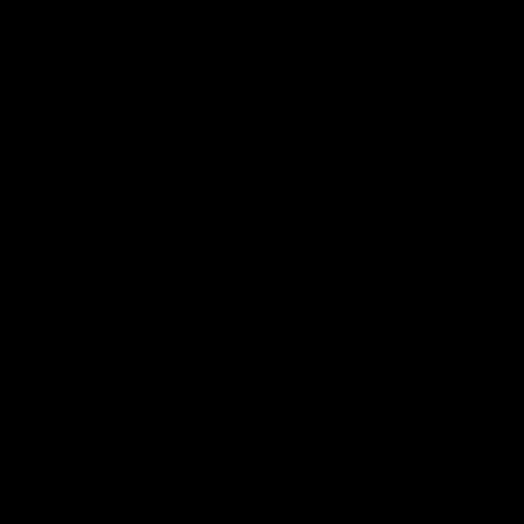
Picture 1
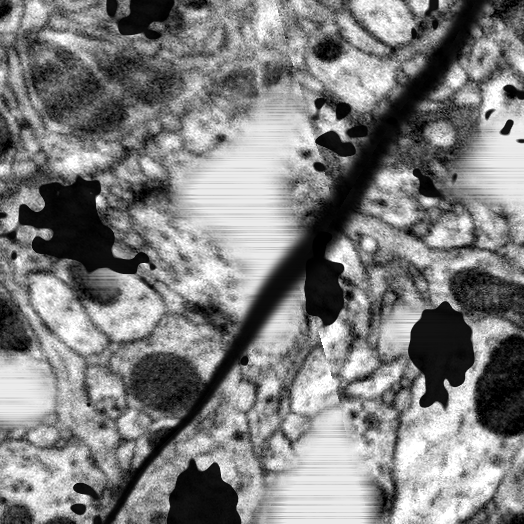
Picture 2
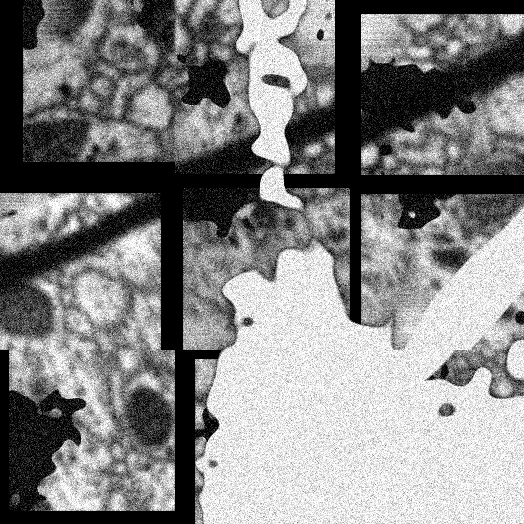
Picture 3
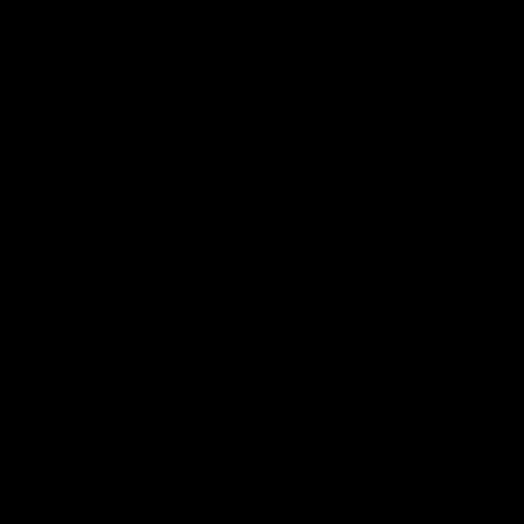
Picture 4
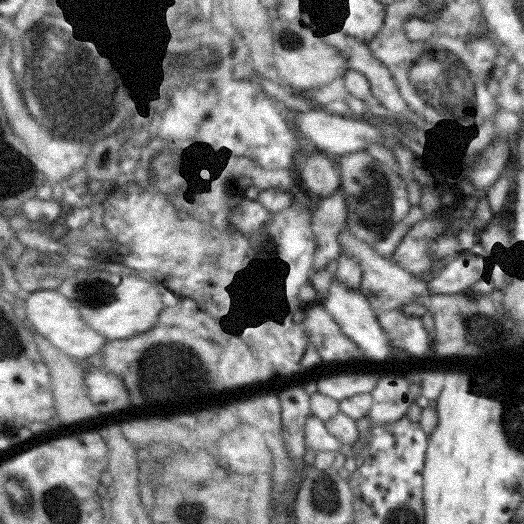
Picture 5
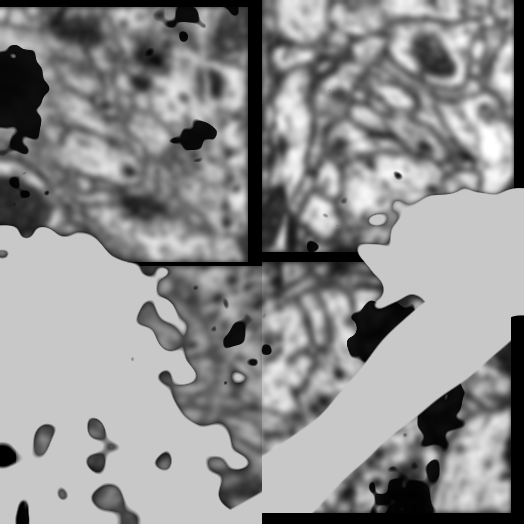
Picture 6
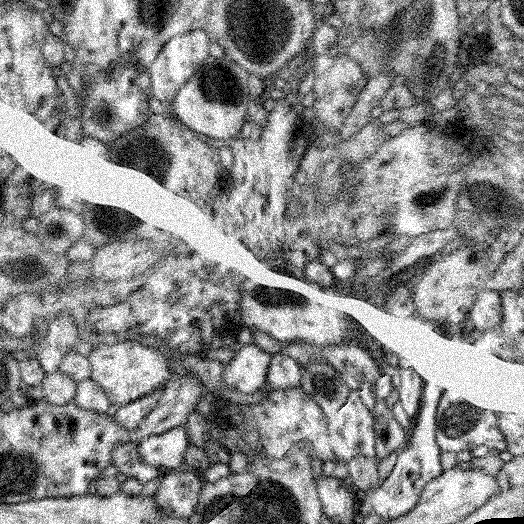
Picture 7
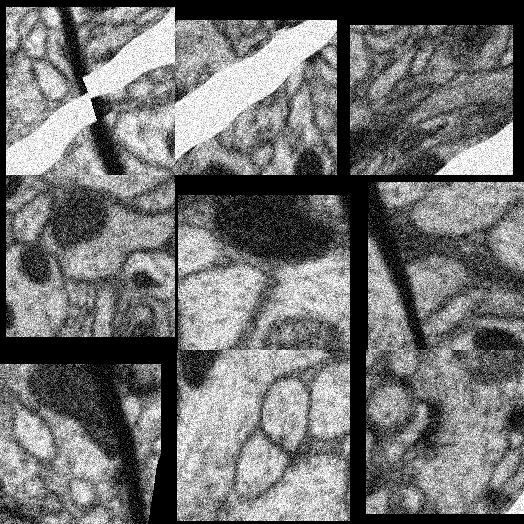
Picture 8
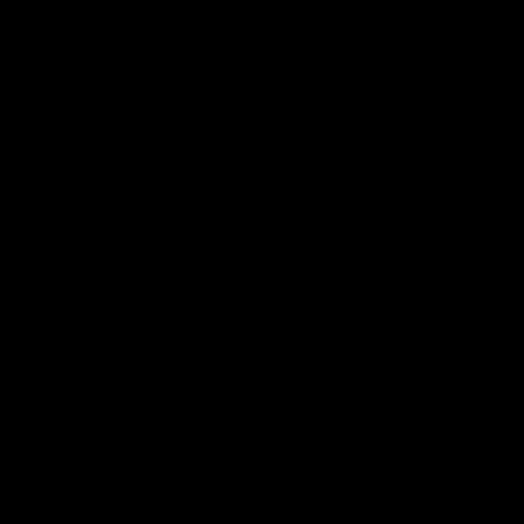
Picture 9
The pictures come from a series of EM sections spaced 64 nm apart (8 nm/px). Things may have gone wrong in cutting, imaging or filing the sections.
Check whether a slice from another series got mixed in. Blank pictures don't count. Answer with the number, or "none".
8

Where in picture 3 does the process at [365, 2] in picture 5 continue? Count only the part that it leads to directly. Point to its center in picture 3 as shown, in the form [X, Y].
[519, 103]

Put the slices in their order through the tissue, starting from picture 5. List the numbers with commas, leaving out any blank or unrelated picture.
5, 2, 7, 6, 3

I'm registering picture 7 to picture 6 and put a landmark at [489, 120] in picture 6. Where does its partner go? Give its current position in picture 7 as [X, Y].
[422, 479]

